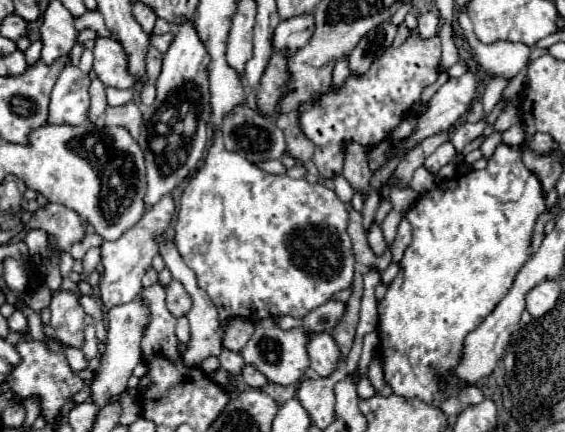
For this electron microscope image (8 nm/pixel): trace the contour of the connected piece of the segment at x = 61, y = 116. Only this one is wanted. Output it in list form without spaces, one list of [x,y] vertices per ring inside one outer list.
[[[67,64],[53,86],[47,124],[83,124],[89,114],[89,84],[89,74],[81,72],[73,64]]]

